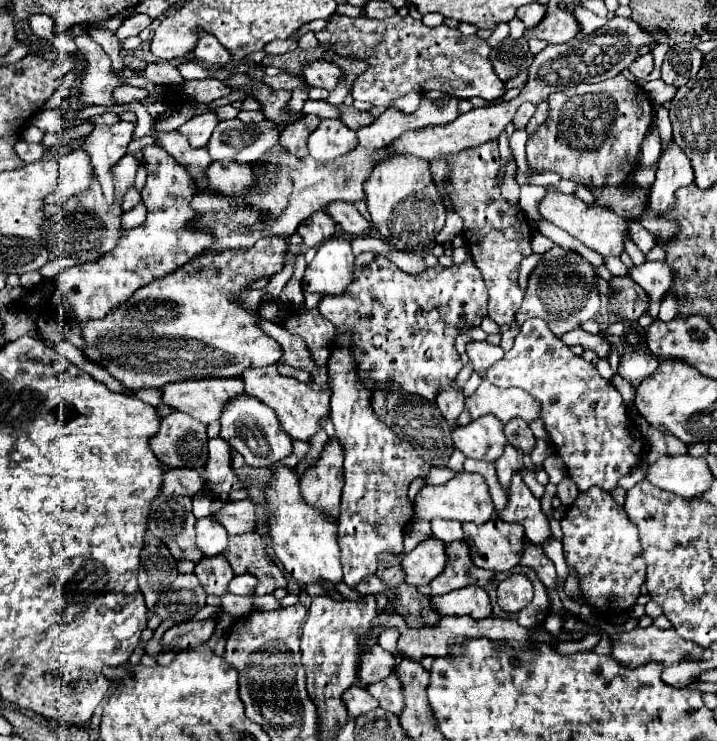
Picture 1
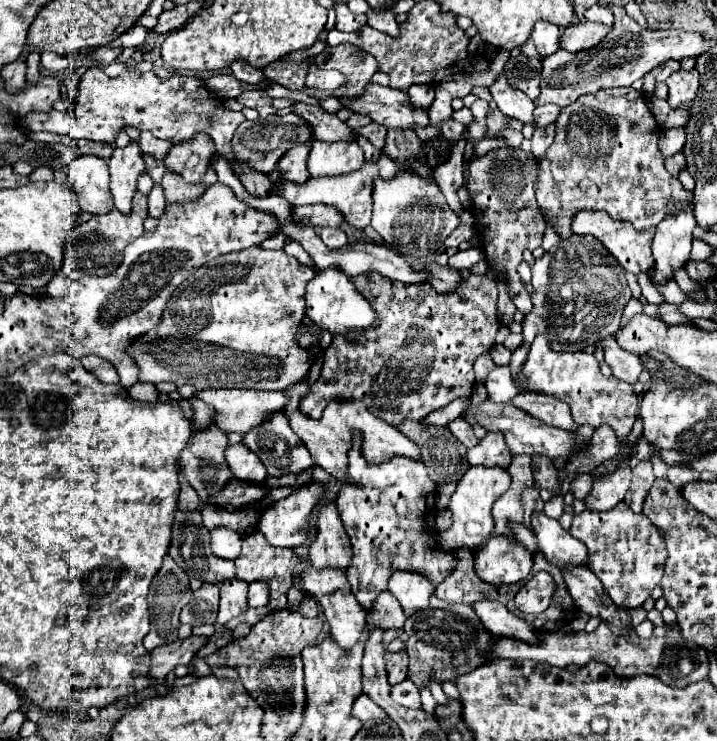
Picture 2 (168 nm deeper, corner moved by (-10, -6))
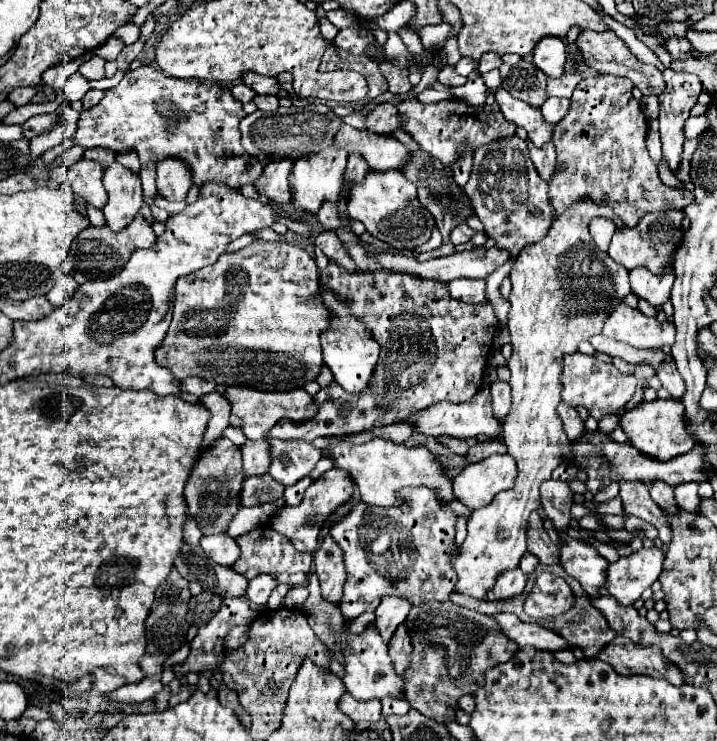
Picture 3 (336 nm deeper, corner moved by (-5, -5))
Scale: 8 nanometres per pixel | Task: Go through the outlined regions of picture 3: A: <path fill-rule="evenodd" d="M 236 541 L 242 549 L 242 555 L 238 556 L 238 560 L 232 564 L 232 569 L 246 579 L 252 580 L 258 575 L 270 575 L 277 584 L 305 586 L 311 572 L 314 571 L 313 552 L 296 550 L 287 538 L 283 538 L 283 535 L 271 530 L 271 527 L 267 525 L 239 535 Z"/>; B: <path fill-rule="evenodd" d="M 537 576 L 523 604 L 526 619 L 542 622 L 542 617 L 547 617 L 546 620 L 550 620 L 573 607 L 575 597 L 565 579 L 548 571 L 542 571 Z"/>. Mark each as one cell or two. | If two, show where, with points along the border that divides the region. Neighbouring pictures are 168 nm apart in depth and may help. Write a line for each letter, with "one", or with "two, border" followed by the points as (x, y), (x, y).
A: one
B: one

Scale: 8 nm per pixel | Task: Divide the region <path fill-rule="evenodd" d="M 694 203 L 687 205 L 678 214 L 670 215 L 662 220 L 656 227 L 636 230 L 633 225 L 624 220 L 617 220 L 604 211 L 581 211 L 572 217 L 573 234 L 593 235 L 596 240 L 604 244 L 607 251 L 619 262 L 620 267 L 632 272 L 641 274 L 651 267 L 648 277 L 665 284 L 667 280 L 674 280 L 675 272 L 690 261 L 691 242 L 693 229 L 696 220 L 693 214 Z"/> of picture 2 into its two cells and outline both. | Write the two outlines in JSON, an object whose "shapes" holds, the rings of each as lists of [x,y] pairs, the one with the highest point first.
{"shapes":[[[[694,203],[687,205],[678,214],[670,215],[656,226],[652,241],[652,254],[655,260],[648,277],[665,284],[674,280],[675,272],[690,261],[691,242],[696,220],[693,214]]],[[[581,211],[572,217],[573,234],[593,235],[596,240],[604,244],[607,251],[619,262],[620,267],[632,272],[641,274],[655,265],[652,254],[652,241],[656,234],[656,227],[636,230],[633,225],[624,220],[617,220],[604,211]]]]}

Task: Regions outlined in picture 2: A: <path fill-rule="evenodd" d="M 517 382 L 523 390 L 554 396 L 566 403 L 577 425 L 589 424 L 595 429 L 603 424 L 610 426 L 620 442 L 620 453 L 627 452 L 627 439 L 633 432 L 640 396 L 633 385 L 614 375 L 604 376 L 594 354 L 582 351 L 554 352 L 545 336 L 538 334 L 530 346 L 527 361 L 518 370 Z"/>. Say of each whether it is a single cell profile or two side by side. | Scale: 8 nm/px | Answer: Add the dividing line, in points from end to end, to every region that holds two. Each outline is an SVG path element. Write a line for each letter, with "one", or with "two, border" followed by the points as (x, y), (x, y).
A: one

